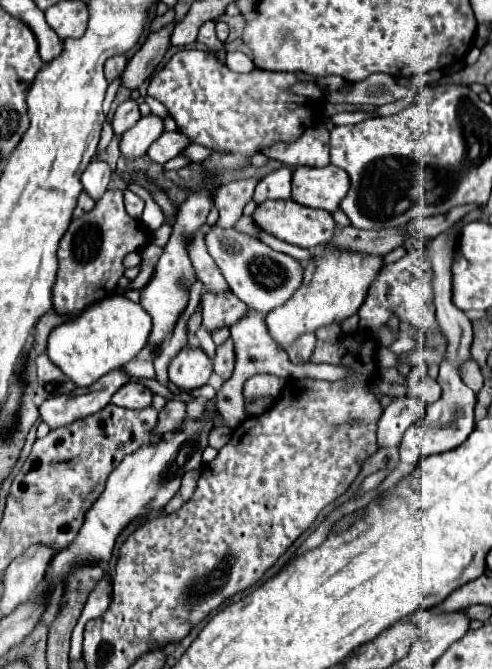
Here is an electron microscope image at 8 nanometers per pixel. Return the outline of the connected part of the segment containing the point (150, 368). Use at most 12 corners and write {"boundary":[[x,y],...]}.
{"boundary":[[143,349],[122,370],[130,376],[156,379],[150,355]]}

